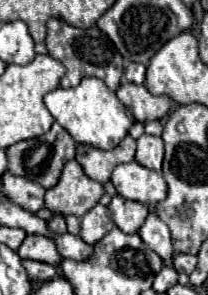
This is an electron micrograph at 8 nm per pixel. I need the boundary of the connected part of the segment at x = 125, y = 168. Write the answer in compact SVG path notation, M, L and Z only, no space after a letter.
M135 160L119 164L111 174L111 182L117 194L135 202L157 204L167 196L167 184L163 180L163 174L145 168Z

